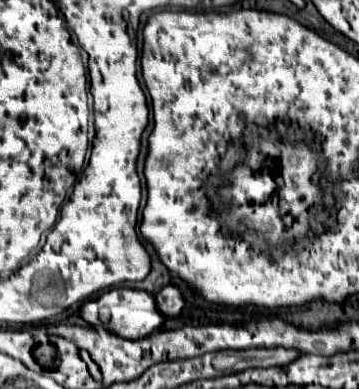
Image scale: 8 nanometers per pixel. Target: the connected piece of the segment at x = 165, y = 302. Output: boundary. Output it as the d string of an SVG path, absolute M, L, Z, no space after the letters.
M165 286L161 292L155 294L155 300L157 300L157 308L165 312L165 318L177 316L183 308L183 296L177 286Z

